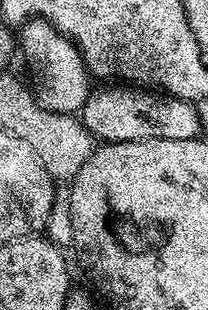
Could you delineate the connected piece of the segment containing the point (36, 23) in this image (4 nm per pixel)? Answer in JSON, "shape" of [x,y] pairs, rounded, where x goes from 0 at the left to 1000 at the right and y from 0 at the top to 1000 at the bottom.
{"shape":[[[188,52],[139,55],[91,87],[96,148],[115,158],[115,187],[154,210],[154,265],[173,329],[202,348],[284,368],[361,371],[399,358],[404,326],[433,300],[433,242],[404,223],[404,187],[361,142],[264,84]]]}

